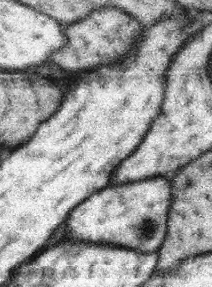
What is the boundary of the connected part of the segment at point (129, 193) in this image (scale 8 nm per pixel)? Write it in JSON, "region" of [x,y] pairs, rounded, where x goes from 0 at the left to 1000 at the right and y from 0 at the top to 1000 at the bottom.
{"region":[[[736,613],[646,634],[509,645],[425,679],[321,746],[316,826],[382,847],[486,847],[726,882],[769,847],[807,718],[802,613]]]}

